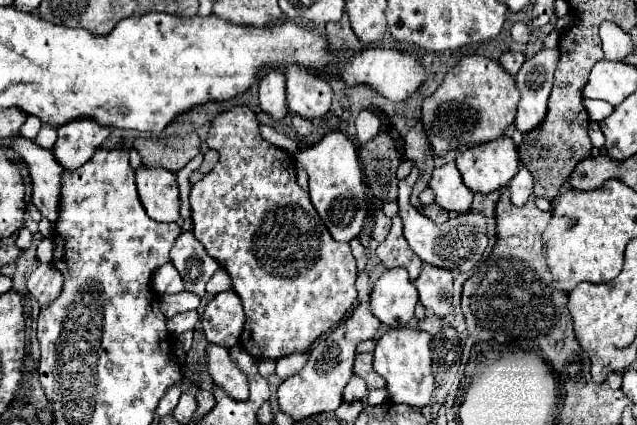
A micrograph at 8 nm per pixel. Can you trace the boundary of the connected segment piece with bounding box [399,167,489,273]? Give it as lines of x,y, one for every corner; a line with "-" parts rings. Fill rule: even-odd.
413,167
411,175
399,183
399,215
405,225
405,239
409,241
411,249
421,257
421,261
441,267
441,269
451,269
451,271
459,269
463,273
471,273
475,269
475,265
481,261
483,251
489,243
485,215
479,211
467,211
467,213
461,213
455,219
451,219
451,225
435,225
431,219
421,215
409,203
409,195
411,195
411,187
413,187
415,179
417,179
417,169

